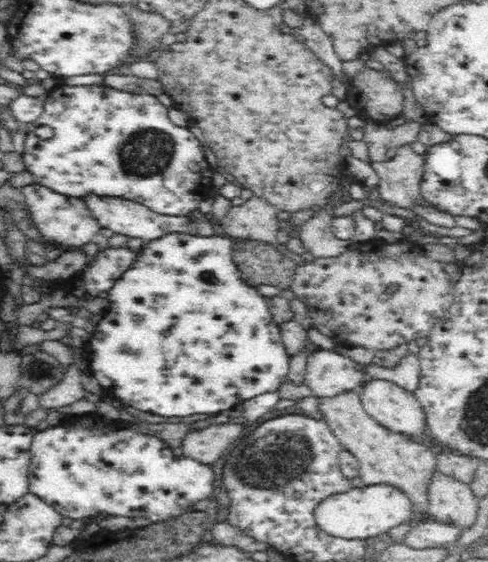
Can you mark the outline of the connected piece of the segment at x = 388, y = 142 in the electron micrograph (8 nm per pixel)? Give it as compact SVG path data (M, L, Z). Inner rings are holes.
M365 116L367 124L363 126L363 142L367 144L367 152L369 152L369 160L371 162L389 162L387 152L391 148L399 148L399 146L411 146L413 142L417 142L417 136L423 128L423 124L417 122L405 122L397 128L387 128L387 124L373 120L371 116Z

